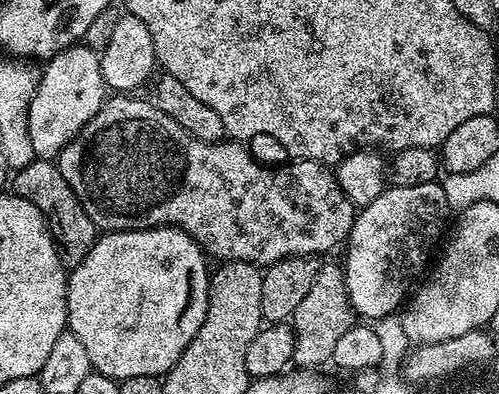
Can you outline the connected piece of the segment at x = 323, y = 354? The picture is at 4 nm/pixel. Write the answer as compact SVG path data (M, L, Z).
M330 268L319 271L312 282L310 292L300 298L300 306L296 306L292 317L292 327L295 334L295 352L293 363L302 370L314 370L331 359L336 348L336 342L348 329L356 323L356 313L350 306L346 293L346 277L343 269Z

